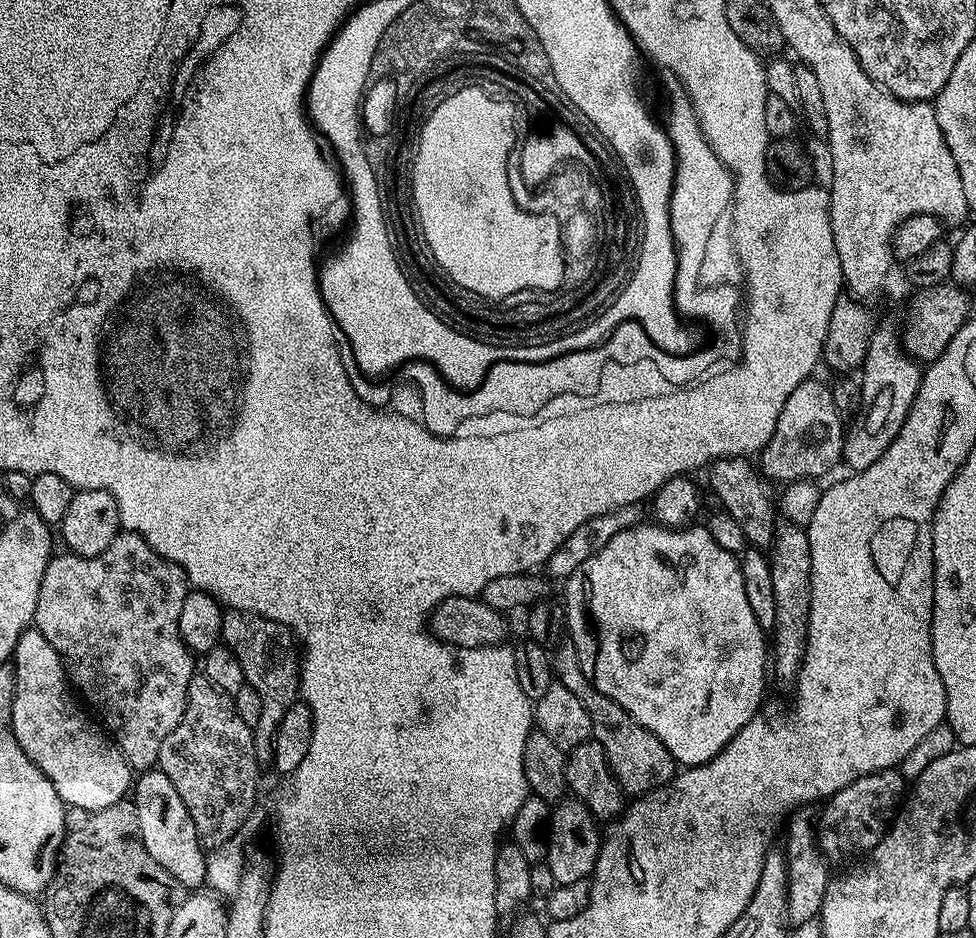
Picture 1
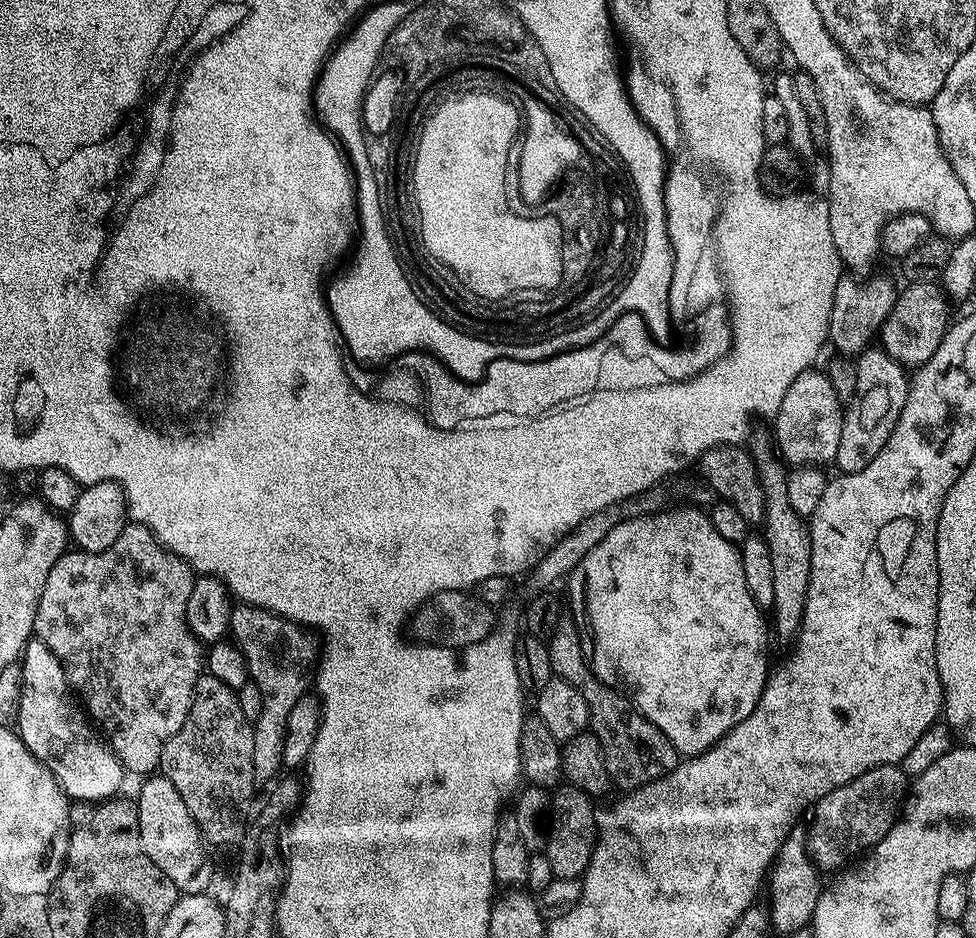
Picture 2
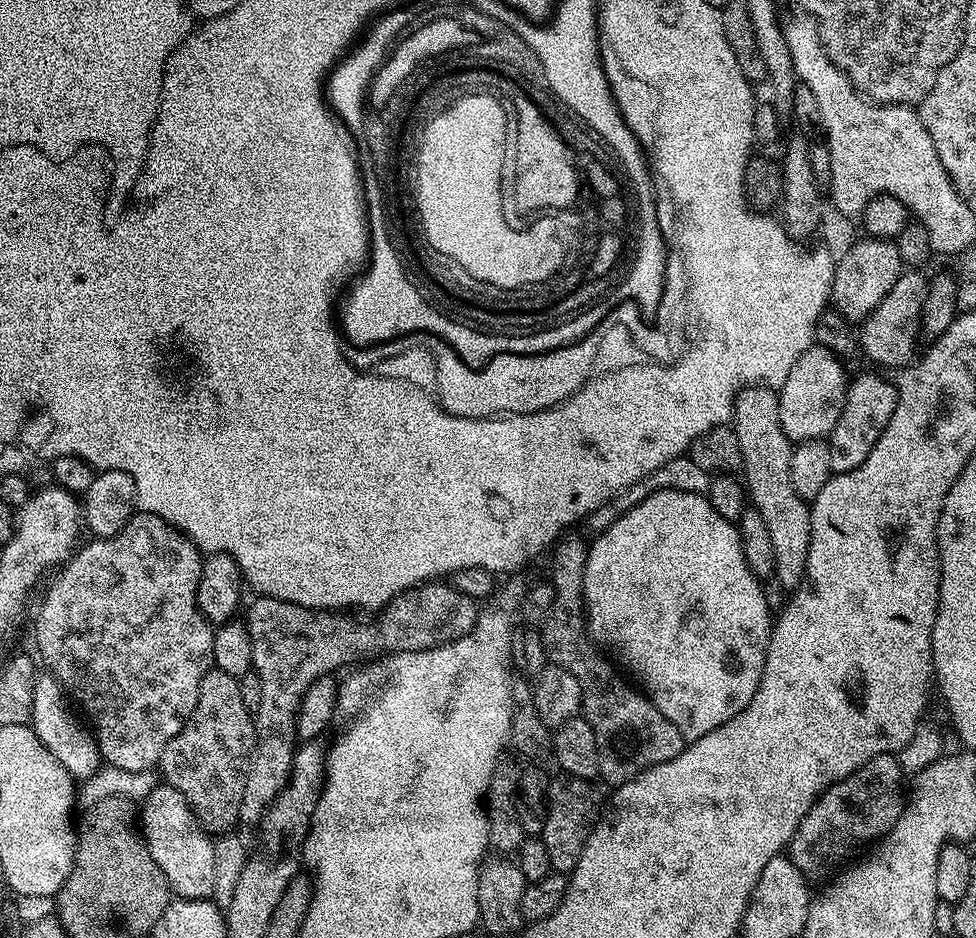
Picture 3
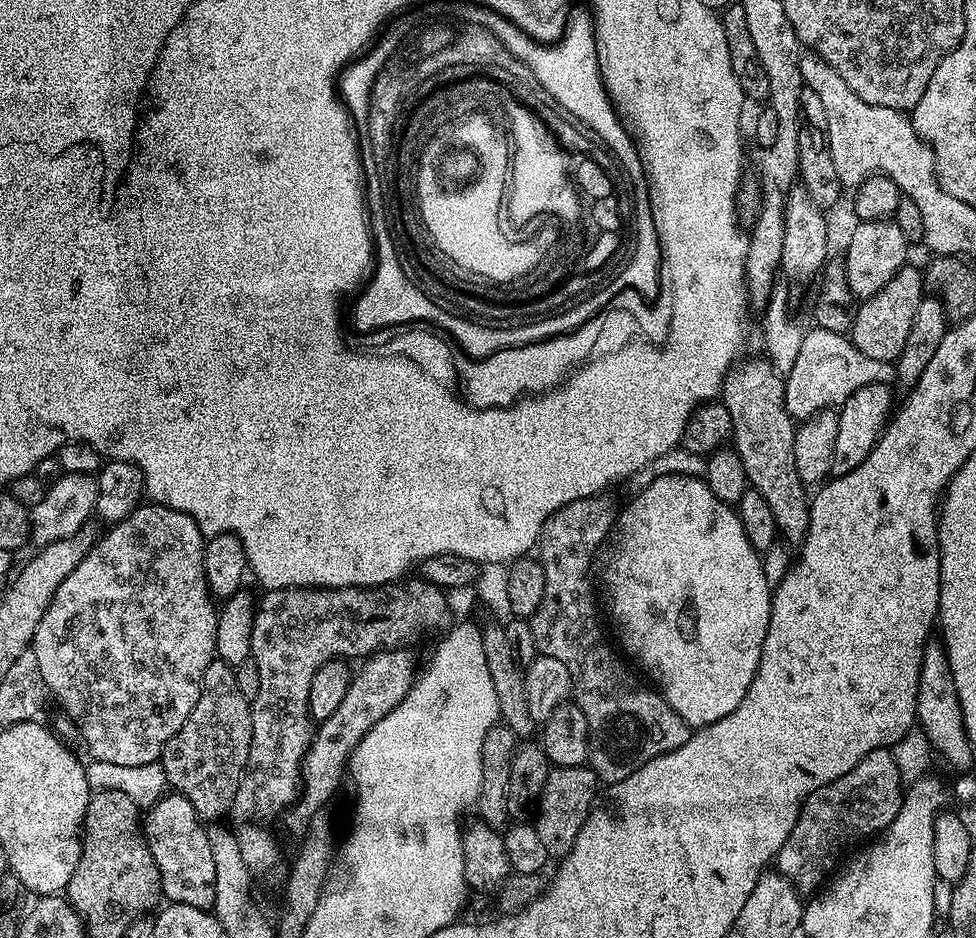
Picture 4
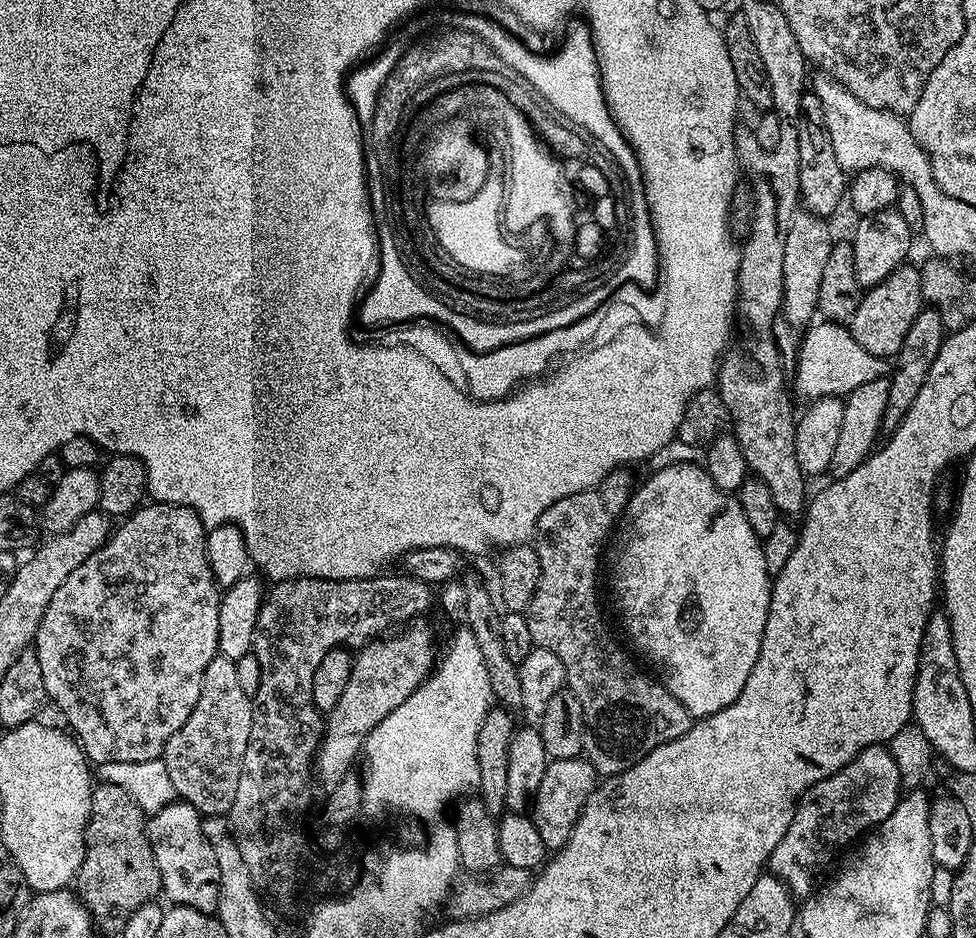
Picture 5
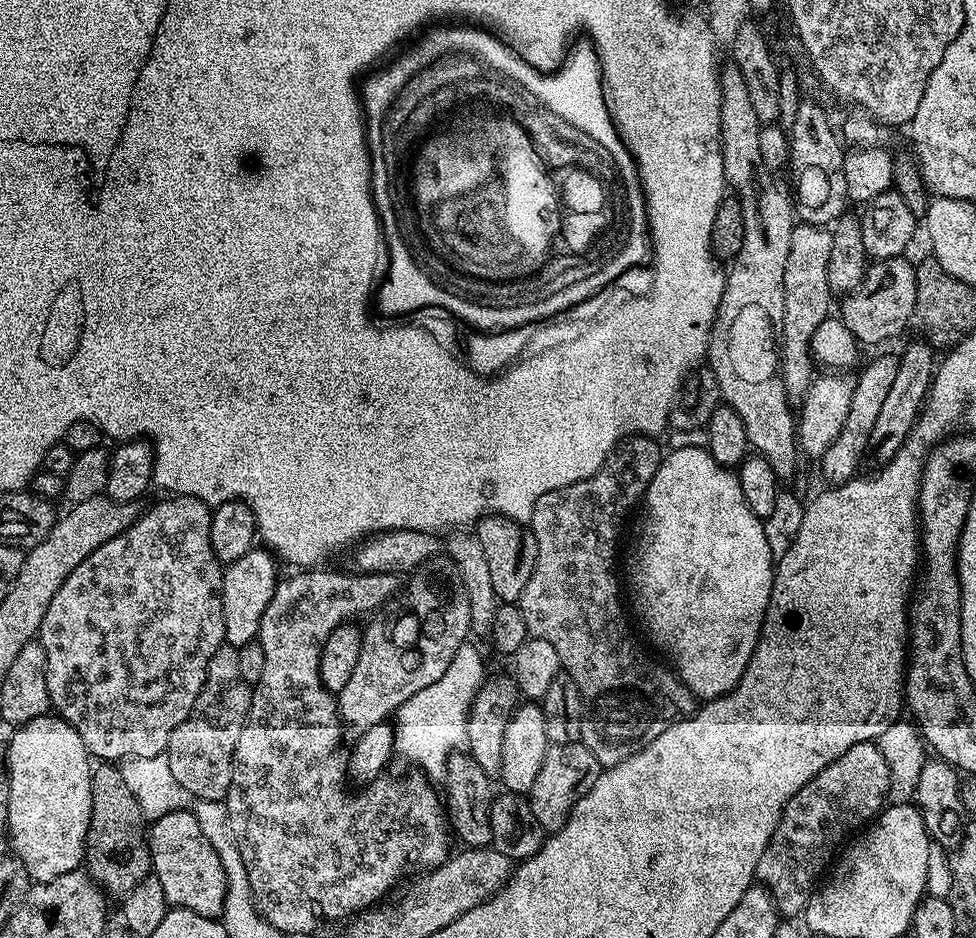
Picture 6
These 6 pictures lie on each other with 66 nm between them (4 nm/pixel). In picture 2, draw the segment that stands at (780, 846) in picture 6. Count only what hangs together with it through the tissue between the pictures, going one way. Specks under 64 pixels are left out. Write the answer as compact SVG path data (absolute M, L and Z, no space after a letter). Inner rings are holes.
M879 764L816 801L810 812L812 825L806 828L806 843L808 855L817 869L843 869L853 858L882 842L882 838L886 838L889 830L896 825L909 787L910 778L900 764Z

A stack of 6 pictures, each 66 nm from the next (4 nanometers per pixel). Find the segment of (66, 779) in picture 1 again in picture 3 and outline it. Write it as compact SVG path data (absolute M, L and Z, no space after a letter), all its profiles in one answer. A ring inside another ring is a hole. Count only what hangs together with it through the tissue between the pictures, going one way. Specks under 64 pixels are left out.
M47 674L37 675L30 727L36 738L42 742L42 746L46 746L46 750L50 750L54 758L58 758L61 766L77 781L83 782L101 768L100 751L95 735L83 723L80 725L76 721L75 711L68 712L64 700L66 701L66 693L54 677Z

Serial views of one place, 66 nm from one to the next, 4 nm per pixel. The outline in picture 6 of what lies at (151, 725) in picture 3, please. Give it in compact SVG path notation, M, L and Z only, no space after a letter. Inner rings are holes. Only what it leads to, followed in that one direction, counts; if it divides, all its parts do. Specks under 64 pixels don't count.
M172 496L164 498L148 513L137 515L136 521L122 534L110 538L90 558L62 582L58 594L50 602L50 610L46 610L46 618L42 618L42 626L38 633L38 643L44 647L46 654L46 690L50 690L51 707L55 715L65 720L82 738L89 757L100 762L119 762L134 758L154 758L165 755L168 751L170 734L186 722L190 710L194 710L194 702L206 682L206 670L210 658L214 658L214 650L225 643L224 623L222 622L222 582L224 568L220 559L214 554L214 546L210 546L210 522L212 508L204 504L196 496Z

